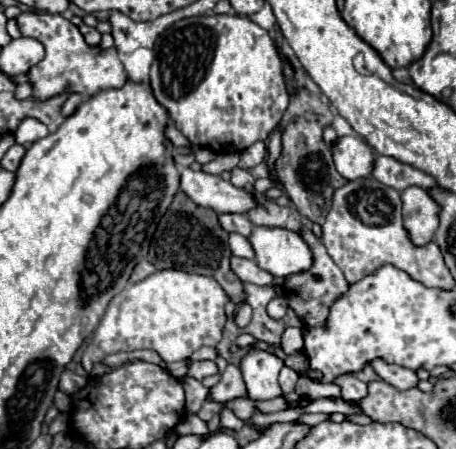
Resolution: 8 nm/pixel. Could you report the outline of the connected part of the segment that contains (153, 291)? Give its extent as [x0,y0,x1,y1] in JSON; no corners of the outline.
[82,269,226,371]

